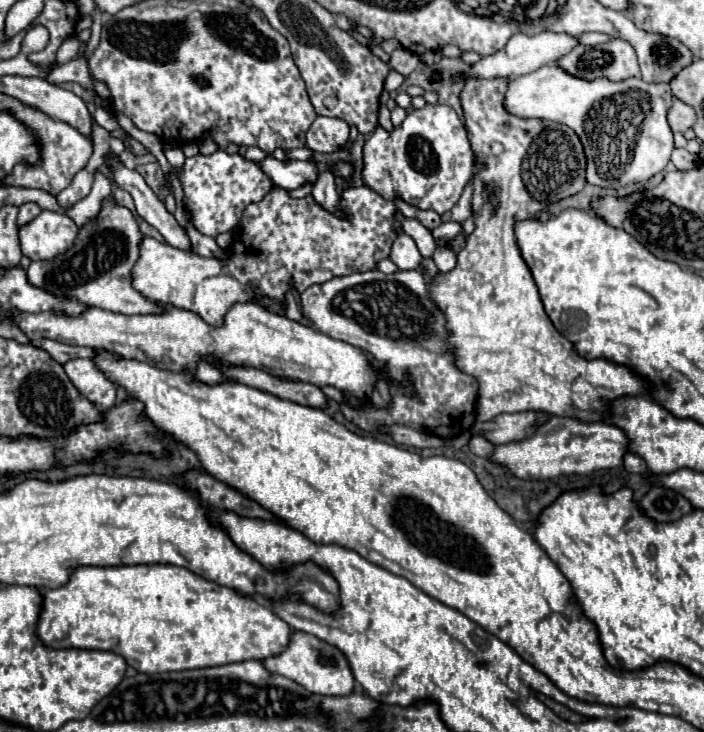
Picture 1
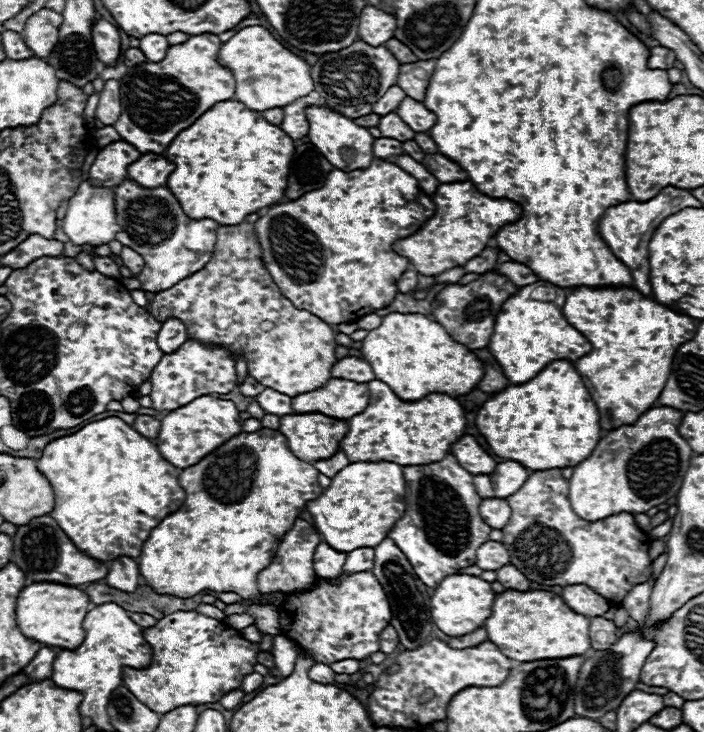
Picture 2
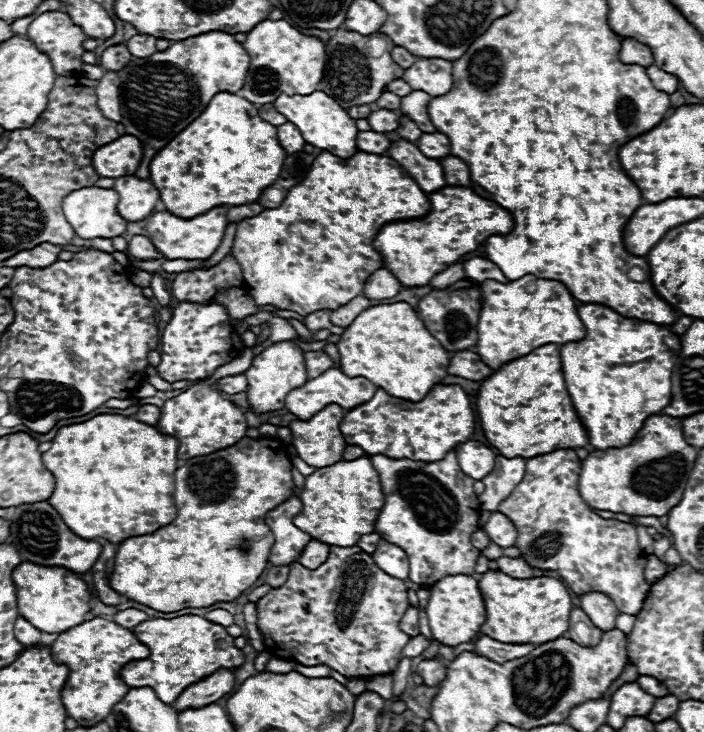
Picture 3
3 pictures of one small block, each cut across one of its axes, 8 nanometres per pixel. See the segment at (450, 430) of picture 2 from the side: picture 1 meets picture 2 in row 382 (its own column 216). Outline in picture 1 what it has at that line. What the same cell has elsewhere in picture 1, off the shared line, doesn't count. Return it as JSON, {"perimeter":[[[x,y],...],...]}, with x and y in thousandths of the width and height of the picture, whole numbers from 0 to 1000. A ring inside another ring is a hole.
{"perimeter":[[[284,492],[281,503],[278,503],[278,508],[276,508],[276,519],[290,522],[290,525],[315,525],[315,522],[321,522],[324,516],[318,514],[315,505],[310,505],[310,503],[304,503],[301,497]]]}

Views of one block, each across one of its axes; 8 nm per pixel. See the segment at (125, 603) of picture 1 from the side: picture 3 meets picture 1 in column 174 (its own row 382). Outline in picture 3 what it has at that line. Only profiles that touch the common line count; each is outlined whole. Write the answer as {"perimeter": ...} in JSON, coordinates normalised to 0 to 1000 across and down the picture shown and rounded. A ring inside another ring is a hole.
{"perimeter":[[[824,415],[821,432],[832,448],[830,464],[795,475],[804,530],[835,590],[838,607],[844,612],[881,612],[898,604],[920,568],[940,563],[952,552],[952,514],[957,500],[955,489],[960,481],[966,481],[969,470],[966,462],[943,445],[918,437],[886,434],[852,415]]]}

